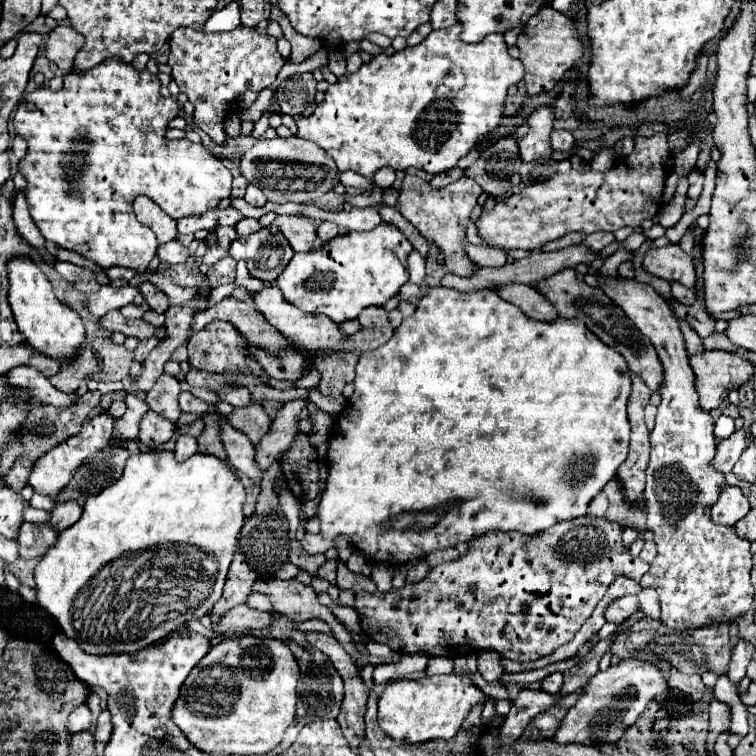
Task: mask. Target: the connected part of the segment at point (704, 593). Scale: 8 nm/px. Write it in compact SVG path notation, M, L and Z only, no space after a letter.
M602 273L596 279L602 291L634 321L638 331L652 341L666 373L660 389L662 403L658 405L656 425L650 435L652 455L644 491L644 511L648 529L654 533L658 555L640 585L656 589L662 607L660 621L672 629L700 629L730 623L742 617L754 603L754 587L750 583L752 551L750 543L740 539L732 527L712 523L710 509L724 489L726 477L712 467L716 455L714 417L700 407L696 377L678 319L652 285L620 275L604 277Z

